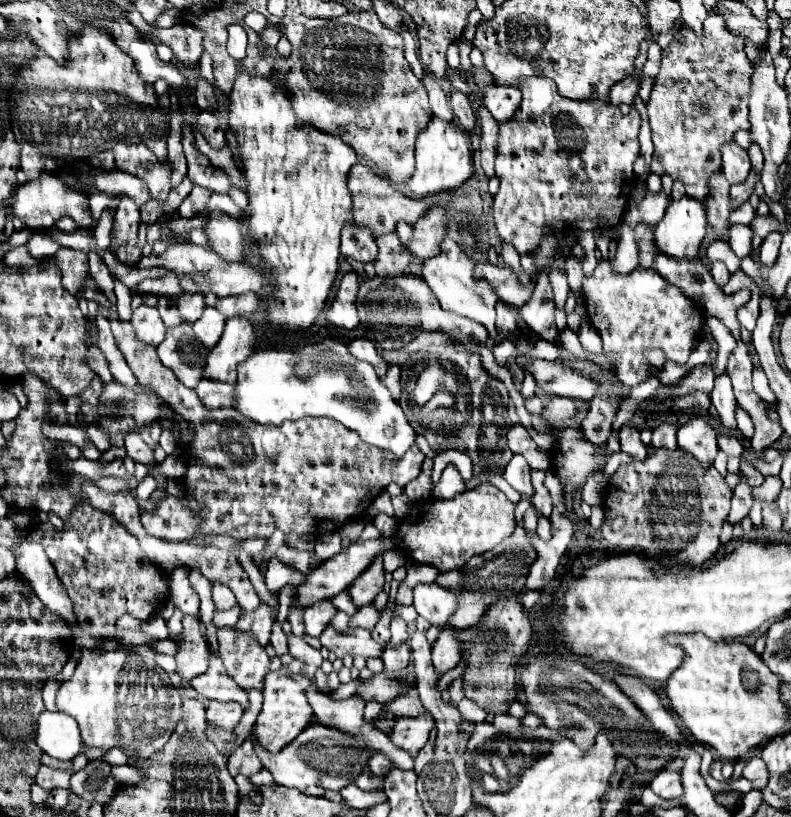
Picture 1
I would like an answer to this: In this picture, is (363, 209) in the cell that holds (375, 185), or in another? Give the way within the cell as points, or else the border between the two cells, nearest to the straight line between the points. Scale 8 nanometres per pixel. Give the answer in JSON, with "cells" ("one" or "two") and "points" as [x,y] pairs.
{"cells":"one","points":[[366,197]]}

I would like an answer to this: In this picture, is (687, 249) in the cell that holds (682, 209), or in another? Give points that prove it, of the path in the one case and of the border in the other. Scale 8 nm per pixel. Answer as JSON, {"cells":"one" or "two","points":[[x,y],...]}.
{"cells":"one","points":[[690,248]]}

